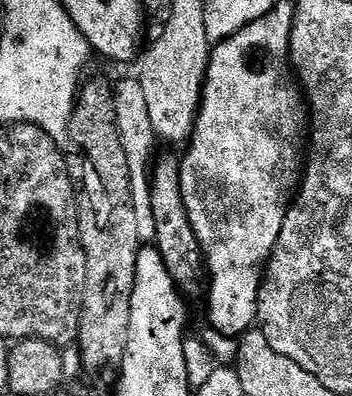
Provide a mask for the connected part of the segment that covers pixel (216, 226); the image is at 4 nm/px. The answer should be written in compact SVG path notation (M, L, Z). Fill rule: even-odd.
M265 18L255 20L210 49L205 79L201 84L201 103L189 137L190 148L179 163L184 210L191 223L194 243L203 247L207 268L211 271L211 324L221 335L236 338L250 333L251 324L253 328L256 323L257 273L271 249L276 247L285 215L283 195L291 184L291 175L294 172L296 175L301 164L300 107L291 104L290 96L277 84L275 76L268 77L266 73L247 69L253 56L251 51L263 47L269 38L268 22Z

